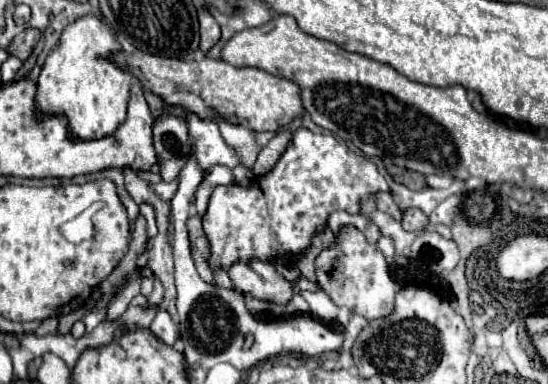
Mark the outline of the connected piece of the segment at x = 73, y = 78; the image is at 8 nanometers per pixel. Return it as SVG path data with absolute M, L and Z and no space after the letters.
M84 16L72 22L62 32L58 48L54 48L46 58L36 82L36 118L64 116L68 120L68 134L74 140L98 140L116 132L116 128L126 120L132 80L130 72L124 72L106 60L110 52L118 50L120 44L100 18Z

